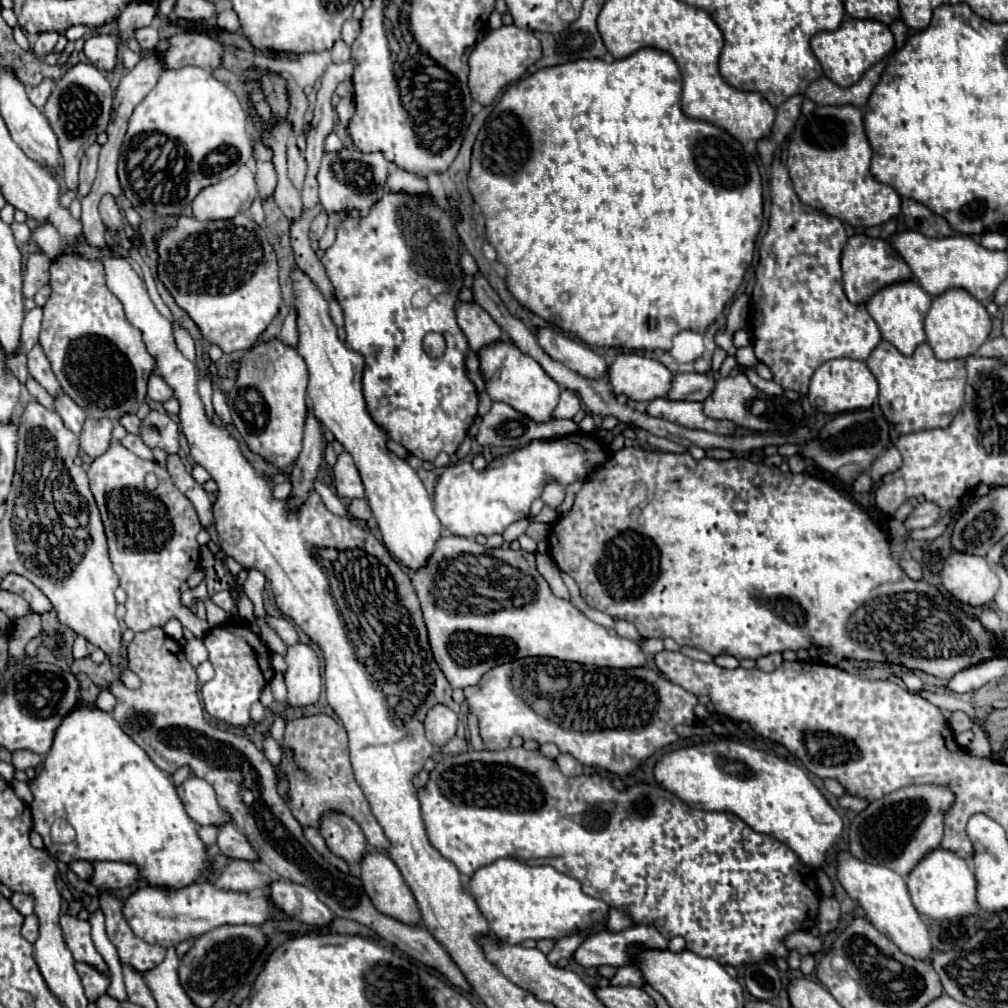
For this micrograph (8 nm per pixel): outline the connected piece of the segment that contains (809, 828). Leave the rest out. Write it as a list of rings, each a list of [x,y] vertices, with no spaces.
[[[731,739],[667,753],[655,765],[655,779],[679,795],[689,807],[739,815],[753,831],[787,843],[787,847],[799,855],[801,863],[813,869],[823,865],[829,849],[833,849],[843,835],[843,819],[815,787],[805,769]]]

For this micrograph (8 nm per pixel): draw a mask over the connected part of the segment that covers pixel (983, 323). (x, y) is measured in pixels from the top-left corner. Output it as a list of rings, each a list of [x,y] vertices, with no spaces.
[[[953,287],[933,299],[933,305],[925,317],[927,343],[935,351],[937,359],[965,359],[973,355],[989,337],[991,315],[987,309],[971,297],[969,291]]]

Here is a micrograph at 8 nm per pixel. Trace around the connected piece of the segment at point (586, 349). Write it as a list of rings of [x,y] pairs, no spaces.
[[[543,327],[537,331],[537,341],[541,349],[553,357],[555,361],[565,363],[569,369],[575,373],[597,379],[597,377],[607,377],[607,363],[605,359],[591,349],[589,345],[583,345],[581,341],[571,339],[569,335],[563,335],[555,331],[553,327]]]

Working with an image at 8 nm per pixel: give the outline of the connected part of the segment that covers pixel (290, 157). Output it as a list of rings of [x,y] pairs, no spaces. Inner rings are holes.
[[[295,143],[287,145],[287,165],[289,165],[289,179],[291,179],[291,183],[297,189],[301,189],[305,173],[307,173],[307,163],[305,163],[305,157],[295,147]]]

